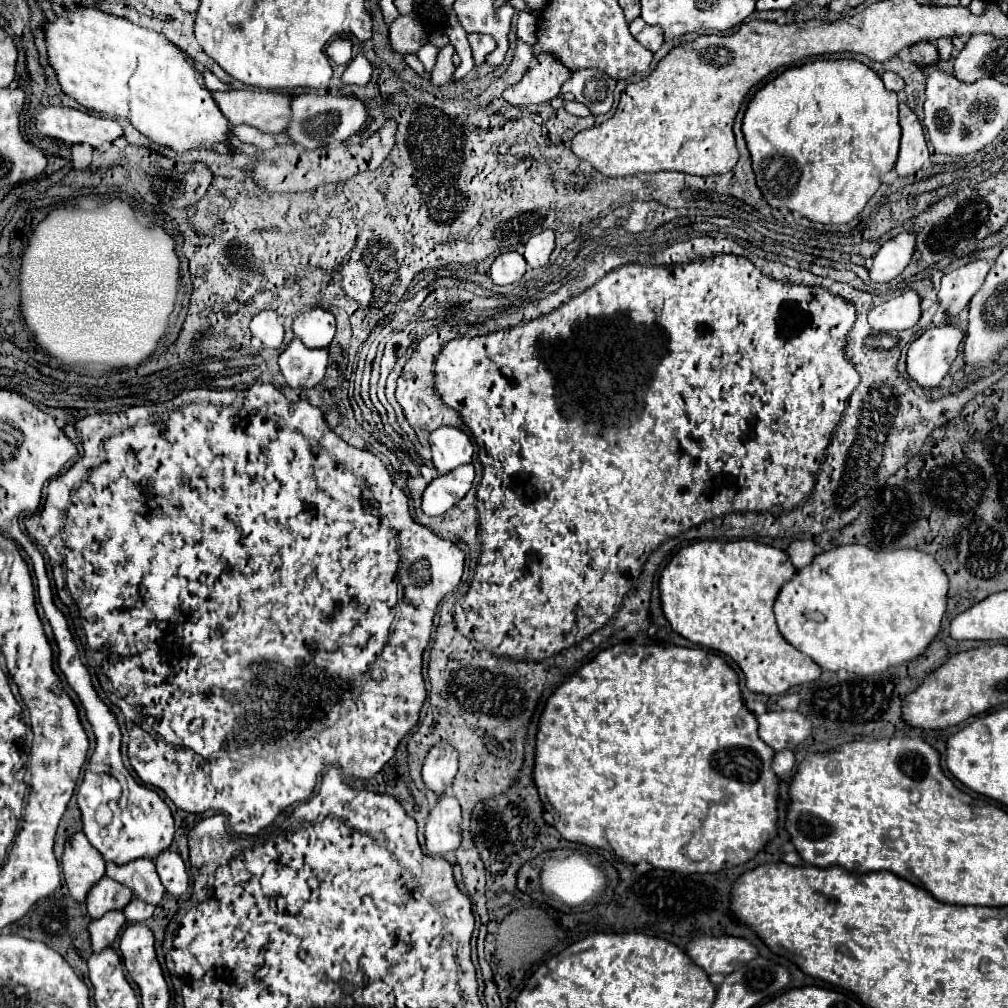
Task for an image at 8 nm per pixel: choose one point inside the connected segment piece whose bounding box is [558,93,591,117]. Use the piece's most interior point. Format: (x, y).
(576, 108)

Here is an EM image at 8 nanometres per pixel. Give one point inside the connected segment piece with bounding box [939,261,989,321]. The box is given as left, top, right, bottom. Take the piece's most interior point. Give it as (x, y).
(957, 288)

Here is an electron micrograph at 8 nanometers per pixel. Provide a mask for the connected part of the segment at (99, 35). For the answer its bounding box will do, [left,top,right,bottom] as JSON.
[45,7,233,155]

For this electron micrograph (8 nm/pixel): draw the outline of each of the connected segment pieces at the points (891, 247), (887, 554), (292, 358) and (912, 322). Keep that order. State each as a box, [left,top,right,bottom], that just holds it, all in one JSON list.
[[869,231,917,283],[775,545,949,675],[279,339,327,389],[869,291,921,333]]

